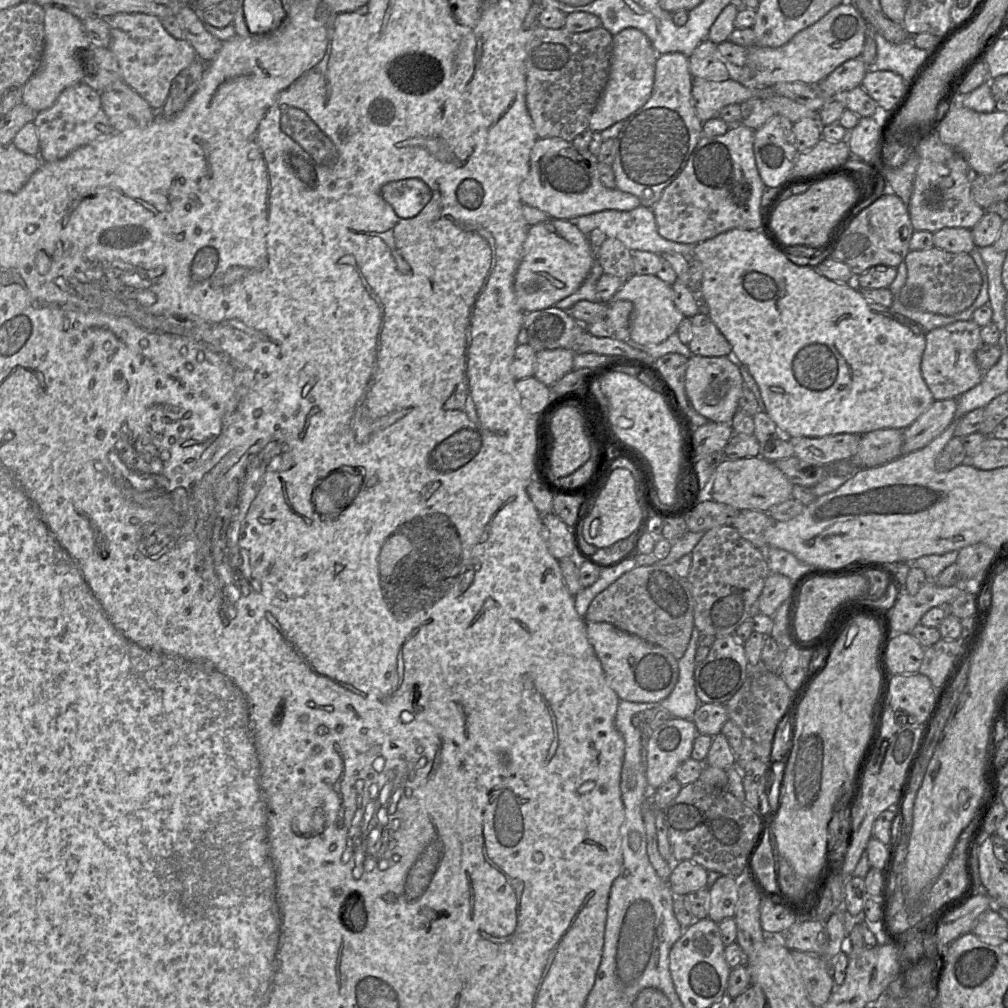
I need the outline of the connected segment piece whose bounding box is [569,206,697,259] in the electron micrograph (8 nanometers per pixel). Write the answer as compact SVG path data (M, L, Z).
M639 206L629 211L602 210L578 216L570 219L569 221L575 224L579 230L587 236L593 229L599 228L605 233L607 238L616 238L620 240L630 251L640 250L652 252L658 255L678 253L683 255L686 259L693 259L694 247L697 245L676 243L661 237L657 230L653 208L646 208L644 206Z

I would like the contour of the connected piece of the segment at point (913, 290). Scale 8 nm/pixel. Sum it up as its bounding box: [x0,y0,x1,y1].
[898,247,982,316]

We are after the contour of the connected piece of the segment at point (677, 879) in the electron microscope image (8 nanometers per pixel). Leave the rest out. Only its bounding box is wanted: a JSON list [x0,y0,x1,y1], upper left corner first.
[668,860,708,896]

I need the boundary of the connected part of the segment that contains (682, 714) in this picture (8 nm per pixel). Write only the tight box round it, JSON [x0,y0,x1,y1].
[660,627,701,720]

